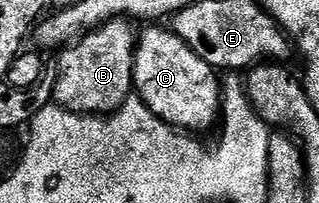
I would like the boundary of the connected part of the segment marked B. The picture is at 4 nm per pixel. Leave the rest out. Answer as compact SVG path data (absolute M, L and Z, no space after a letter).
M113 19L108 21L104 25L100 25L94 31L85 32L81 37L74 40L73 43L61 48L60 54L62 55L58 59L58 67L54 71L54 103L57 106L62 107L65 111L74 111L77 115L108 115L118 110L119 107L124 105L126 99L131 98L134 91L134 48L136 46L136 31L133 31L131 20L125 19Z

